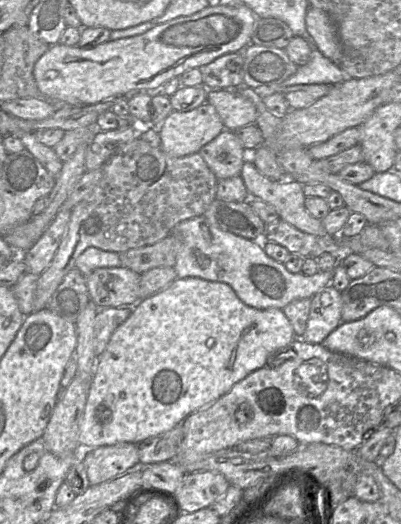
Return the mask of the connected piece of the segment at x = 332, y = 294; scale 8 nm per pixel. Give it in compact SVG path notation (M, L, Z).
M328 285L311 299L311 308L305 332L301 339L308 343L321 344L340 323L342 294Z

